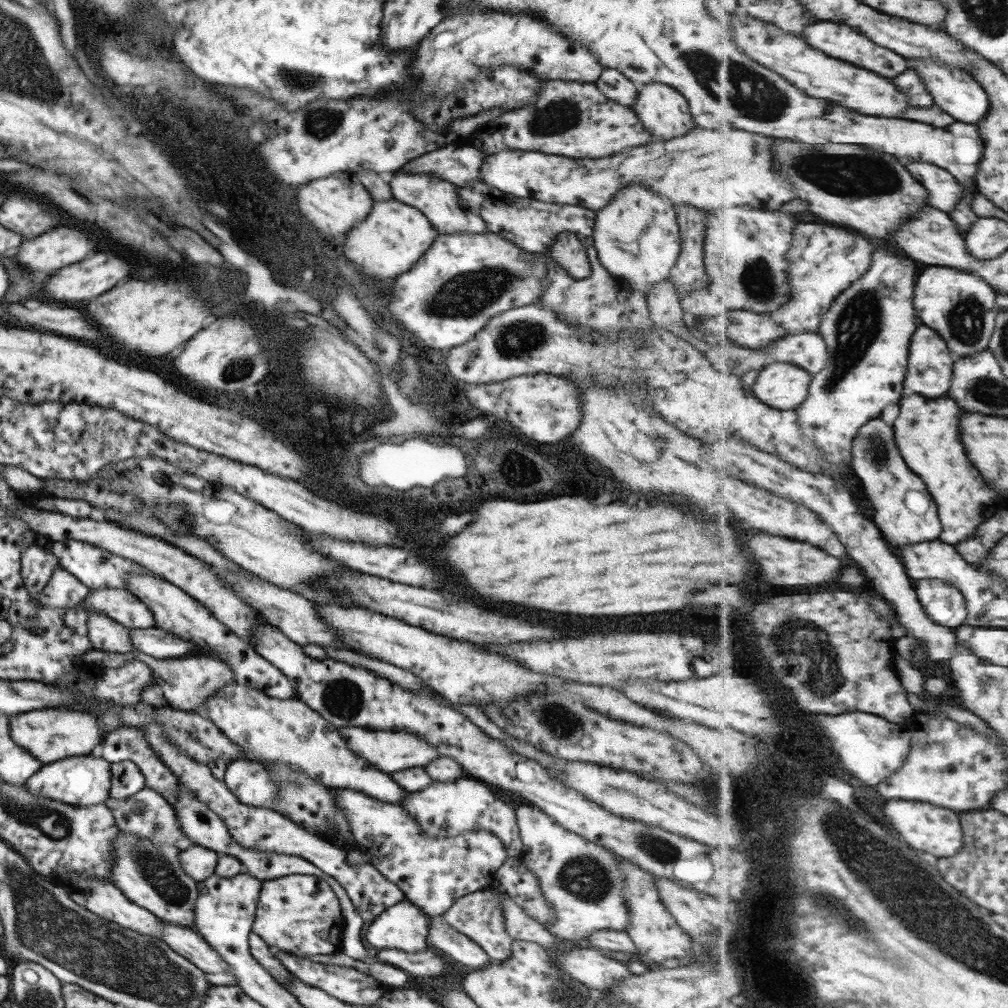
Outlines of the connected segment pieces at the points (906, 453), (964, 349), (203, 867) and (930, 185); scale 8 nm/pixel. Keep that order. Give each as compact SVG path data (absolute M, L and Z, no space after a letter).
M907 393L899 402L900 413L893 427L899 450L906 463L925 482L931 496L938 504L942 519L943 542L958 545L977 532L978 526L994 513L997 492L989 487L977 470L961 438L964 409L949 395L929 398L926 395Z
M926 266L918 277L914 304L920 323L937 331L957 358L990 348L996 329L998 292L979 275L954 267Z
M197 845L187 846L179 852L179 863L183 872L195 882L214 874L217 858L217 853Z
M902 161L907 170L930 191L930 205L950 213L956 210L964 187L948 170L928 162Z

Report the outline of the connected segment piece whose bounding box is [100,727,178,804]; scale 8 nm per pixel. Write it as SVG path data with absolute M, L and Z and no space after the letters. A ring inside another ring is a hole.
M120 727L107 734L100 744L102 760L110 764L128 761L137 765L146 788L157 792L170 804L175 801L178 795L177 778L153 753L145 736L137 729Z

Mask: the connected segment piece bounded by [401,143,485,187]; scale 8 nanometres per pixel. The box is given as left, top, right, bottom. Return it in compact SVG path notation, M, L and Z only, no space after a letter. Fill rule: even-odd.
M448 143L443 148L438 147L429 154L418 156L413 162L407 162L401 170L413 174L434 174L460 187L479 176L479 166L483 158L485 154L475 150L473 146Z

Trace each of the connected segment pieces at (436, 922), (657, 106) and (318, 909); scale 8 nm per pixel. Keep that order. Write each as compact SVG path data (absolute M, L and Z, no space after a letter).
M442 915L428 918L426 940L430 946L441 950L448 957L451 956L455 962L475 970L482 969L493 962L480 946L464 934L452 929L443 920Z
M648 82L637 85L635 102L631 109L636 114L643 128L658 140L671 140L677 136L683 136L694 126L691 115L688 111L687 101L675 89L658 82Z
M283 876L261 884L250 932L261 938L268 947L275 946L290 955L317 956L317 954L335 954L339 951L342 924L338 898L324 880L311 876Z

